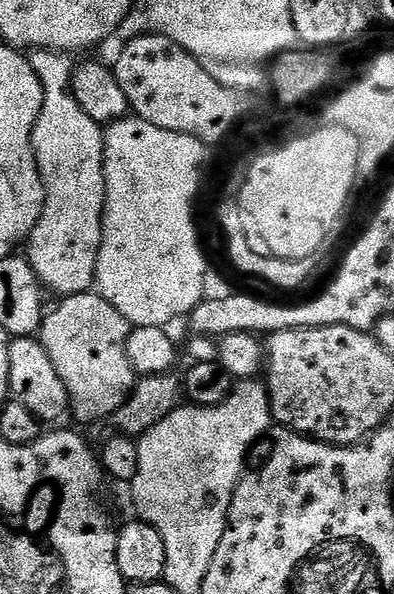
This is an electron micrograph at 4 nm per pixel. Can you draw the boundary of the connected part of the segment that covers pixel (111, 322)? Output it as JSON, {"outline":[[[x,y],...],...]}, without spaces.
{"outline":[[[92,290],[65,296],[59,303],[53,312],[51,309],[45,315],[38,339],[66,386],[71,415],[76,415],[84,424],[107,421],[126,403],[138,381],[138,374],[126,354],[128,320]]]}

